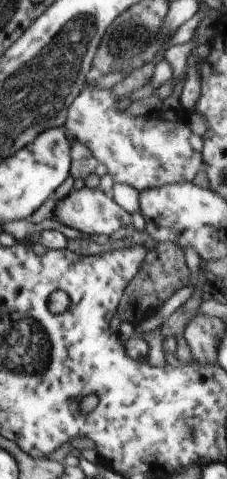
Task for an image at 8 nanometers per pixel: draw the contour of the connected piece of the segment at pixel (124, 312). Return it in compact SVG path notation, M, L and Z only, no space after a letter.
M135 230L130 245L140 244L146 247L147 254L137 276L128 284L119 306L118 317L122 322L136 326L140 321L150 318L160 310L160 307L185 285L192 281L190 270L186 266L183 249L172 242L157 242L146 230Z

